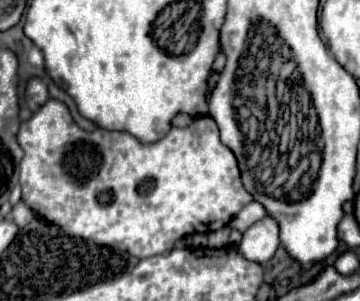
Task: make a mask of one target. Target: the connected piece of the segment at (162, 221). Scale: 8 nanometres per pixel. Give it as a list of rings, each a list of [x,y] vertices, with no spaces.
[[[49,99],[21,123],[17,141],[23,149],[19,173],[21,201],[33,213],[71,237],[121,249],[137,259],[167,253],[185,235],[217,231],[225,227],[241,207],[253,201],[241,183],[235,155],[221,143],[217,123],[209,115],[197,117],[187,127],[171,127],[169,133],[155,143],[141,143],[125,131],[83,131],[63,101]]]

